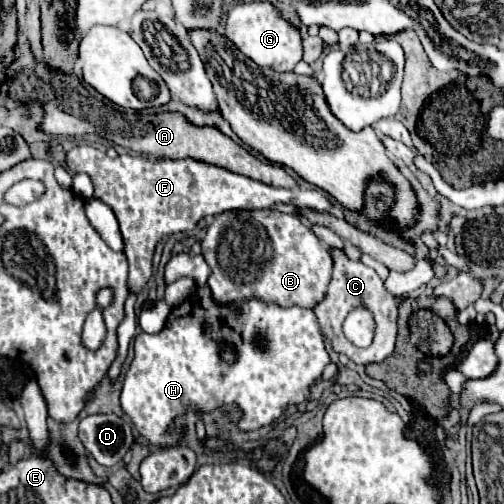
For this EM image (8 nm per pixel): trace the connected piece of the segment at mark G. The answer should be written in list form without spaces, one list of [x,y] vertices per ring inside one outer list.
[[[242,3],[230,9],[224,37],[232,41],[238,51],[252,59],[256,65],[272,67],[274,71],[292,71],[292,67],[302,59],[298,29],[284,21],[270,3]]]

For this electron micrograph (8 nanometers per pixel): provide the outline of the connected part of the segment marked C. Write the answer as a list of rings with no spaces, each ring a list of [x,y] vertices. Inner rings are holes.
[[[330,247],[330,255],[332,255],[332,261],[334,261],[334,265],[332,265],[332,279],[328,283],[326,297],[314,307],[314,315],[318,319],[322,335],[330,341],[330,345],[332,345],[332,349],[336,353],[346,355],[354,363],[368,365],[368,363],[384,361],[394,351],[394,341],[396,341],[396,317],[398,317],[396,299],[386,291],[384,281],[376,275],[376,271],[370,269],[370,267],[366,267],[360,259],[358,261],[348,259],[348,255],[344,253],[344,249],[338,249],[338,247]],[[358,307],[368,309],[372,313],[372,317],[374,317],[374,323],[376,323],[374,341],[366,349],[360,349],[360,347],[352,345],[344,337],[344,331],[342,331],[342,323],[344,323],[346,315],[352,309],[358,309]]]

